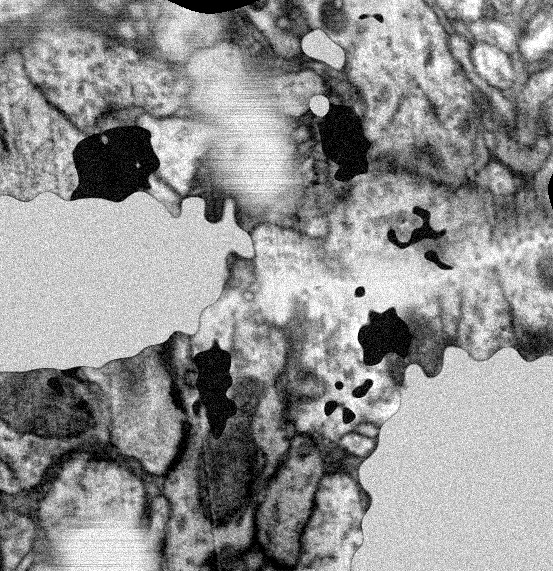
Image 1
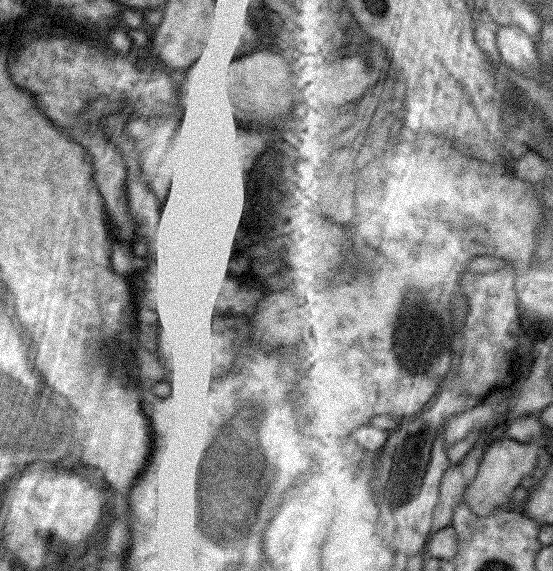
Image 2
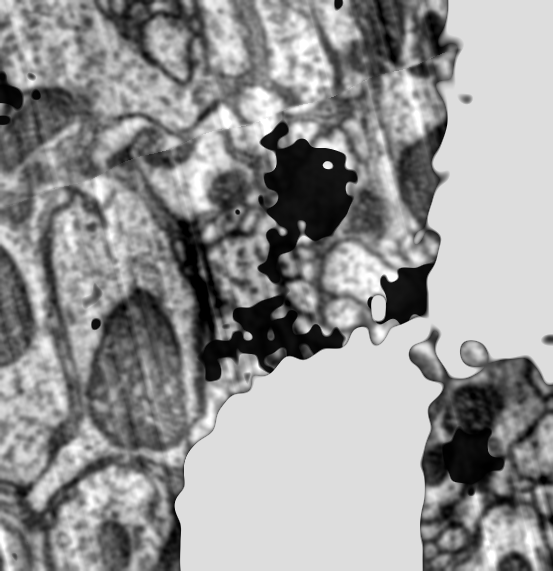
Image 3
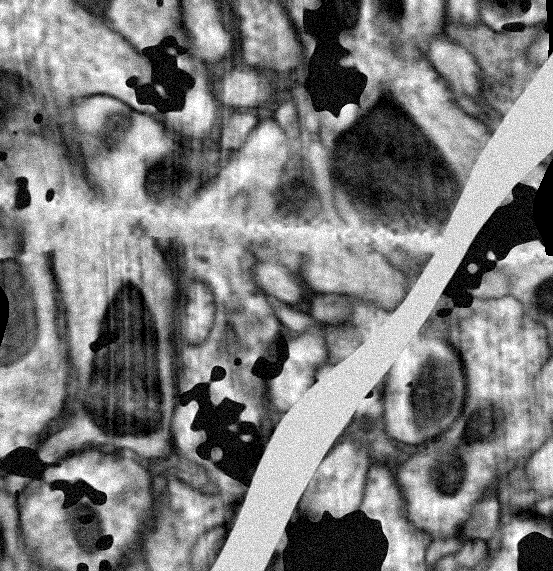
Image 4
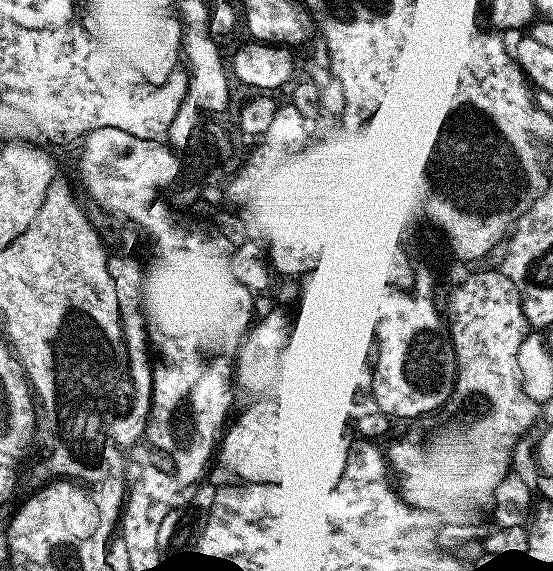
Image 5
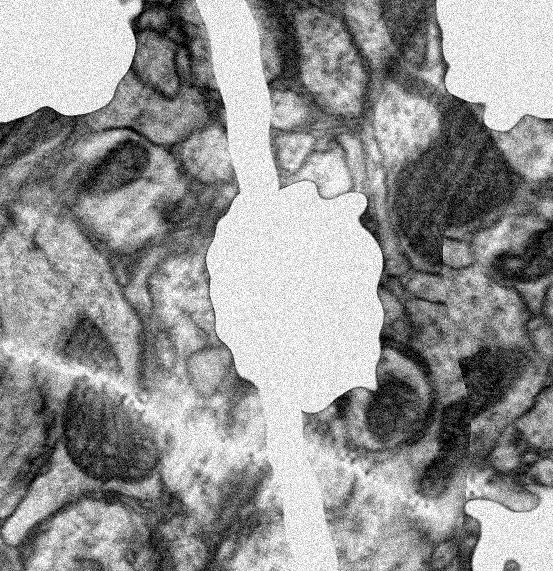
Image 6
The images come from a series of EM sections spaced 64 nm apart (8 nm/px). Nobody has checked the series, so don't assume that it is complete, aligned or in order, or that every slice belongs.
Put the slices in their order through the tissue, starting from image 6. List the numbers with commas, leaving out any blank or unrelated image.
6, 3, 4, 5, 1, 2

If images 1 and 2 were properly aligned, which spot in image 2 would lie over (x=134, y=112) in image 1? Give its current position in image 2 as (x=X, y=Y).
(x=121, y=118)

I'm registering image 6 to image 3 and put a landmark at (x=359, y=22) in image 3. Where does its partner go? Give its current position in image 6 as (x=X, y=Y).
(x=387, y=27)

